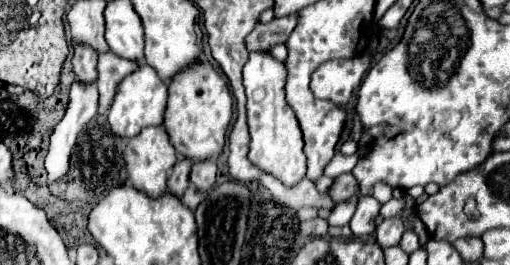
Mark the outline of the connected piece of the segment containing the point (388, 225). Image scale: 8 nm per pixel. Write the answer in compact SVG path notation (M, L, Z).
M394 216L394 218L386 218L382 220L382 224L376 228L376 240L382 248L386 246L396 246L402 238L404 232L404 220L402 216Z

